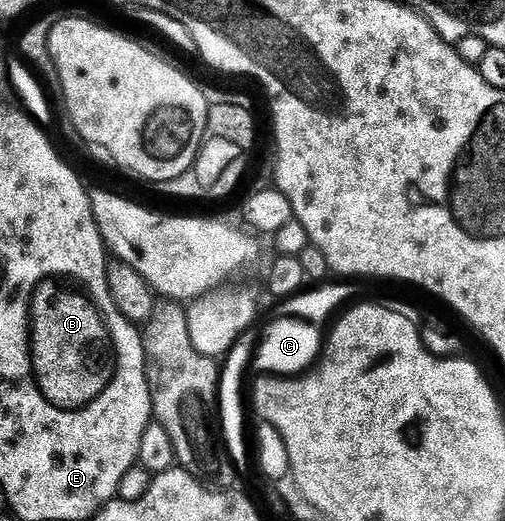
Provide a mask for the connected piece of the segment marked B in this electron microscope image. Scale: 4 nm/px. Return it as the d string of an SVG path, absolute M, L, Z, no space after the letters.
M50 279L37 286L33 291L31 298L31 356L33 358L33 376L37 379L37 386L40 387L42 395L44 395L51 404L60 409L83 409L86 405L90 405L95 399L99 399L99 395L103 395L103 391L109 386L110 374L108 372L101 373L101 369L97 365L93 365L97 361L97 356L101 353L101 344L110 340L109 330L107 328L106 318L100 309L84 292L72 293L69 289L64 289L61 285L56 285L56 280Z

